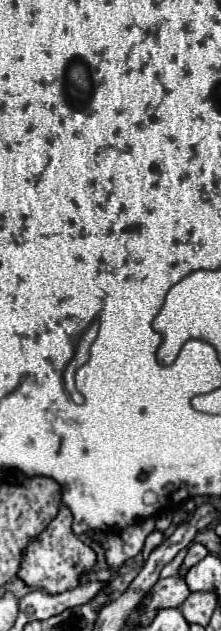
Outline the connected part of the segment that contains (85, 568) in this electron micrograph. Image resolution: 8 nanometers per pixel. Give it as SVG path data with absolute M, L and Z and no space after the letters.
M62 505L56 519L42 531L42 535L30 539L28 547L22 553L18 577L24 581L26 587L40 587L50 595L56 595L62 593L62 583L64 591L74 589L78 577L82 573L88 573L94 565L96 565L96 553L72 533L72 513L68 507Z

